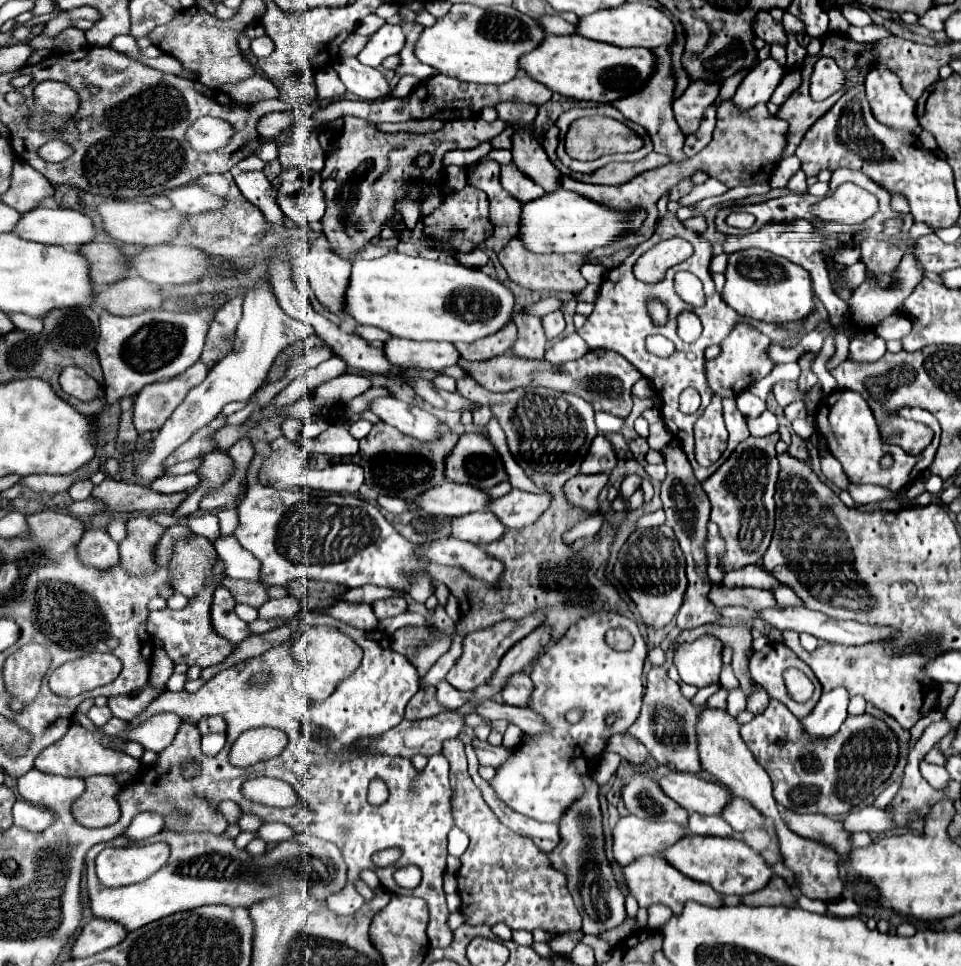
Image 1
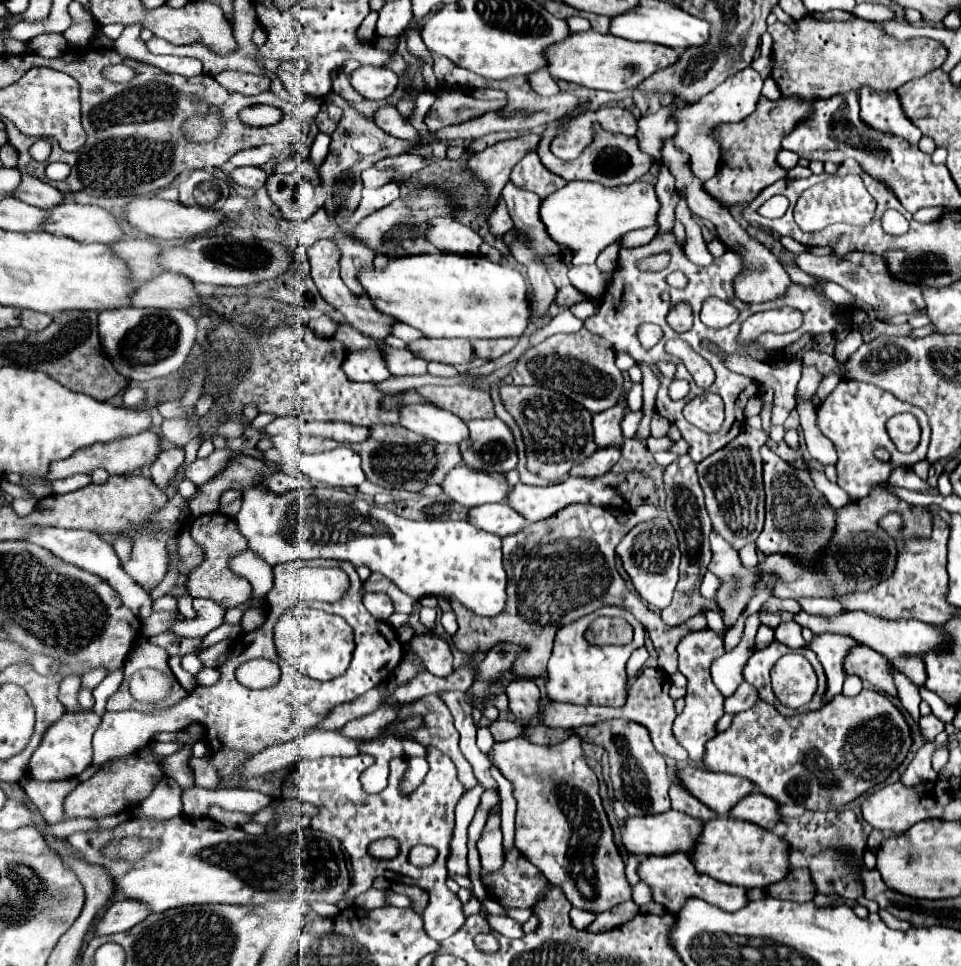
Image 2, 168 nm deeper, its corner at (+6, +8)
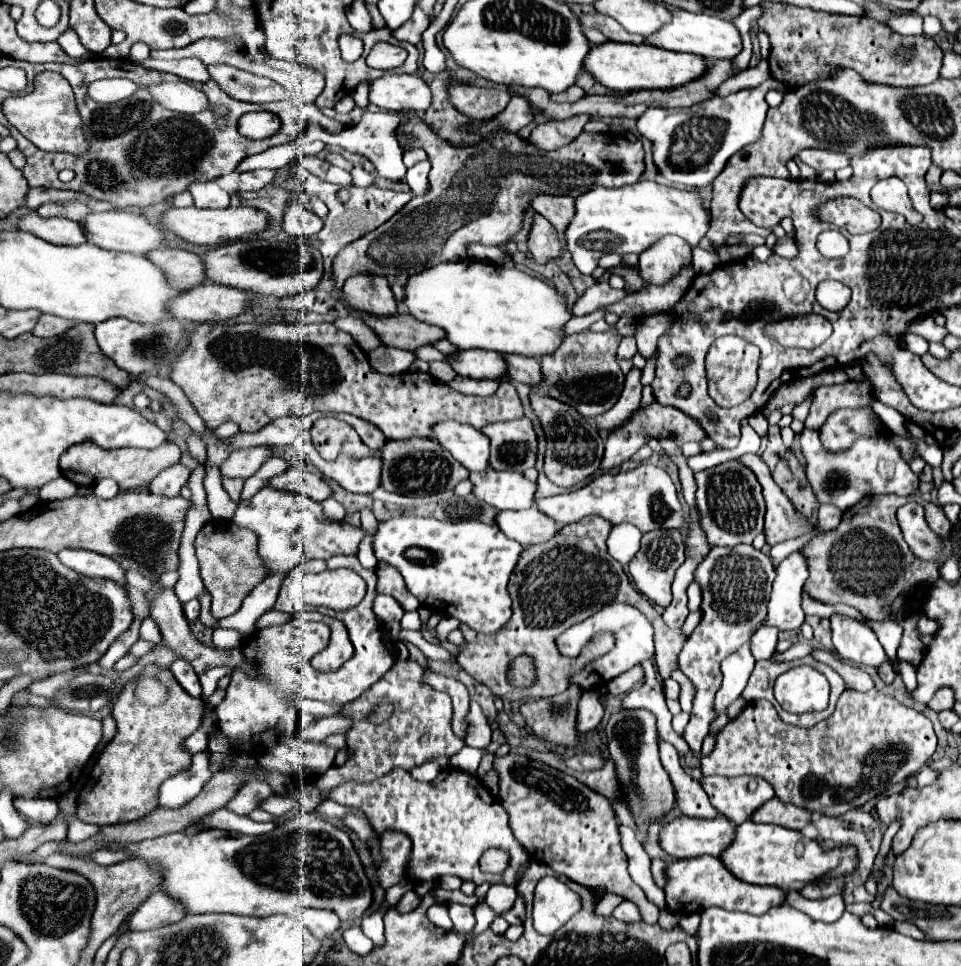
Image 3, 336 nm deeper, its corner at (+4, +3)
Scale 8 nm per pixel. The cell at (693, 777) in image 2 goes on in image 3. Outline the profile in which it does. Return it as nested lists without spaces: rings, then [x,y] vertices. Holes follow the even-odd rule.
[[[702,776],[700,786],[708,794],[712,806],[734,826],[748,820],[760,804],[774,798],[772,786],[758,776]]]

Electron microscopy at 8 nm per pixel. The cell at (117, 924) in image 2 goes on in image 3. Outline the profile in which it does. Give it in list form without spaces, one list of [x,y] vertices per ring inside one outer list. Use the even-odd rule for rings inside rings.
[[[152,892],[132,914],[128,930],[152,930],[158,926],[166,926],[184,918],[186,912],[180,912],[164,892]]]

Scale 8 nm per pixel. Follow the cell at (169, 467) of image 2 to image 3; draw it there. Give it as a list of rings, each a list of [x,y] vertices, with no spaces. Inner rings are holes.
[[[174,464],[166,470],[160,472],[150,482],[150,492],[152,494],[162,494],[162,496],[180,496],[180,488],[188,482],[190,470],[184,464]]]

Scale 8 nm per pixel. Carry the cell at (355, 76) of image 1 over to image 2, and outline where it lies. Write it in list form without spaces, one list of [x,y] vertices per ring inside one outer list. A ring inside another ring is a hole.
[[[360,67],[348,79],[362,97],[374,101],[388,99],[398,87],[398,75],[388,67]]]

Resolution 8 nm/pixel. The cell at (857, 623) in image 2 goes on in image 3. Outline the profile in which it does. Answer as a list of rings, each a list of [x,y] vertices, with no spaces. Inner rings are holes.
[[[922,616],[918,622],[916,622],[916,630],[918,630],[918,636],[920,636],[920,640],[924,638],[927,634],[932,632],[936,632],[938,625],[934,620],[930,620],[926,616]]]

